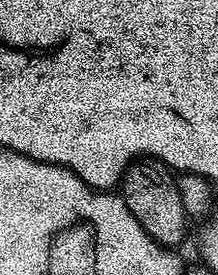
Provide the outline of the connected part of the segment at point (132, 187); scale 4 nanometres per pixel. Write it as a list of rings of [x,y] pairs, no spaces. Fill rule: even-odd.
[[[140,159],[128,166],[118,186],[119,196],[123,197],[126,207],[142,223],[142,227],[159,245],[176,247],[183,239],[186,214],[182,198],[178,196],[176,177],[173,170],[155,159]]]

